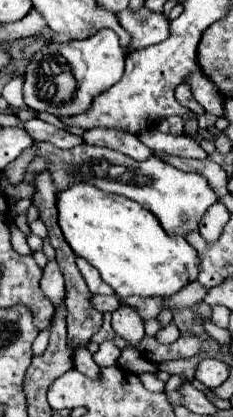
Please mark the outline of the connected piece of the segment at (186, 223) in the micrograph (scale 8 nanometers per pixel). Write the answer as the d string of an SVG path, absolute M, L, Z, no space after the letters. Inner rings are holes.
M37 142L37 158L49 160L49 174L59 192L67 190L67 186L73 186L75 182L87 182L91 186L97 186L103 192L125 196L147 210L151 210L167 234L173 236L187 236L187 232L195 230L207 212L209 206L217 202L215 192L209 188L207 180L199 174L187 174L181 172L169 164L165 164L161 158L153 156L145 162L137 162L121 152L81 144L71 150L61 150L57 146L51 146L47 142Z

